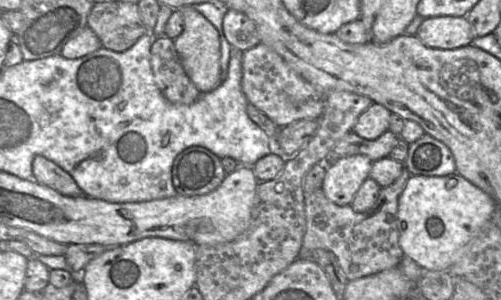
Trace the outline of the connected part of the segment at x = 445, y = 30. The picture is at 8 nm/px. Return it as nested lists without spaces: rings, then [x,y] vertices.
[[[465,16],[425,18],[415,35],[424,45],[436,49],[456,49],[472,45],[475,38]]]

